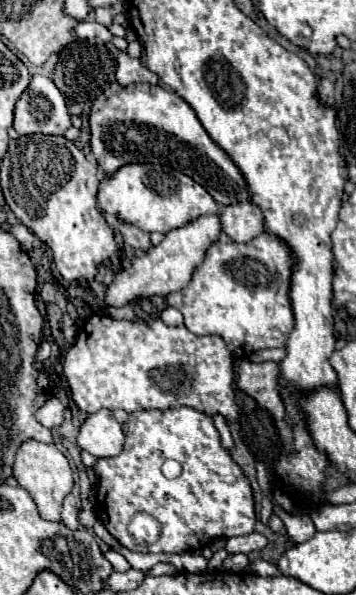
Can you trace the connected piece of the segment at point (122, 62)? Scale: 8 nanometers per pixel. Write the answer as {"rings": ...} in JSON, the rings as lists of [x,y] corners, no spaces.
{"rings":[[[122,52],[118,56],[118,66],[116,66],[116,80],[126,86],[132,82],[150,82],[150,84],[158,84],[158,76],[152,74],[146,66],[140,64],[140,60],[130,58],[126,52]]]}

